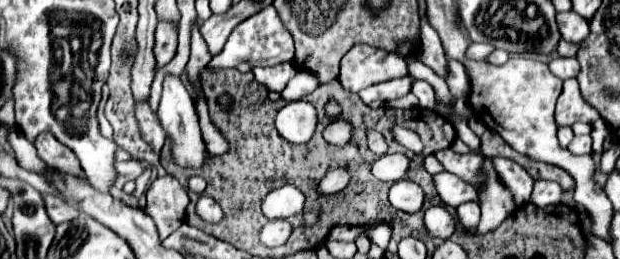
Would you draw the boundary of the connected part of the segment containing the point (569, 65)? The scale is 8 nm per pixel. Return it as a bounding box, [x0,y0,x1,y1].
[547,57,579,79]

